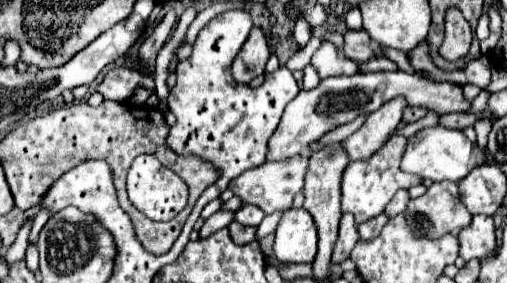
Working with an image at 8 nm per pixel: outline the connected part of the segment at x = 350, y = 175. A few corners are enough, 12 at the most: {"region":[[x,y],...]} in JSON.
{"region":[[395,135],[371,159],[351,161],[341,209],[357,225],[383,213],[421,177],[399,167],[407,139]]}

